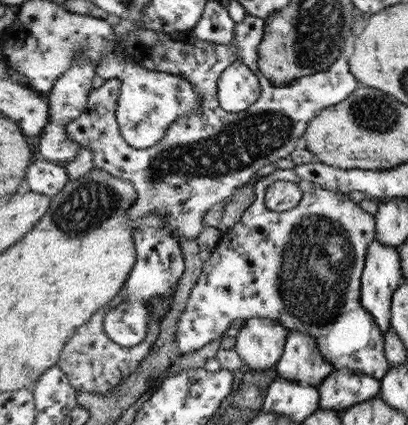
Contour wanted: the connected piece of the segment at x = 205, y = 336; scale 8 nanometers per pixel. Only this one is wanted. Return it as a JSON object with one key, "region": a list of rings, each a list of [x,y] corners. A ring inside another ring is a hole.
{"region":[[[291,169],[275,170],[271,174],[257,180],[253,186],[256,195],[252,204],[243,212],[241,219],[234,226],[222,230],[222,236],[211,252],[211,256],[207,261],[202,262],[202,272],[199,279],[195,282],[191,294],[189,294],[185,309],[179,318],[180,322],[178,323],[176,333],[176,342],[179,349],[183,354],[195,352],[198,349],[204,348],[205,345],[221,339],[235,319],[248,320],[252,317],[271,318],[272,320],[280,321],[289,332],[306,333],[316,338],[317,347],[320,349],[320,352],[324,354],[335,368],[345,368],[358,374],[370,375],[378,380],[383,379],[391,366],[384,352],[384,331],[379,329],[375,318],[367,309],[364,309],[363,303],[360,302],[360,279],[365,265],[365,254],[367,253],[368,245],[376,239],[375,219],[373,219],[373,215],[365,213],[359,207],[359,204],[349,201],[349,197],[345,193],[323,189],[310,181],[305,181],[304,178],[295,174],[295,171]],[[275,181],[292,181],[293,183],[297,183],[302,191],[302,198],[297,206],[283,212],[273,212],[265,206],[263,202],[265,192],[267,191],[267,187],[271,183],[275,183]]]}

